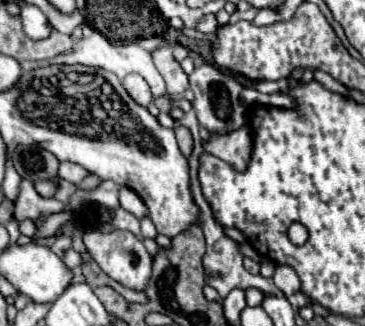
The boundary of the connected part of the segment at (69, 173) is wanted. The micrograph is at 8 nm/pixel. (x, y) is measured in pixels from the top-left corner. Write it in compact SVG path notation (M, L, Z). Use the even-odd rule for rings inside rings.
M60 162L60 178L72 182L72 184L80 184L90 172L86 172L86 168L82 168L80 164L74 162Z

